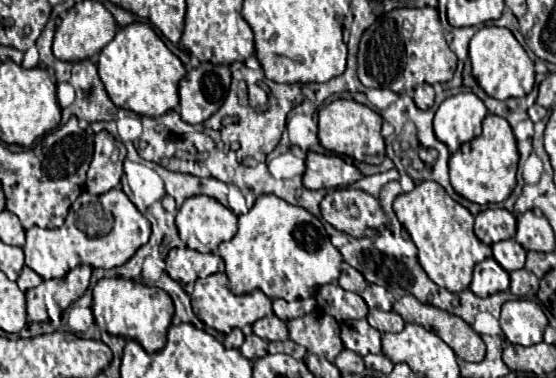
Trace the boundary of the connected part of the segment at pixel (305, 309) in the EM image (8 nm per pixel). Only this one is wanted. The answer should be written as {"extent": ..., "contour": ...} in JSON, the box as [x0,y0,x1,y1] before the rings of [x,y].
{"extent":[272,297,317,322],"contour":[[[314,297],[292,302],[287,302],[284,299],[275,299],[272,301],[274,314],[281,320],[284,320],[284,322],[309,314],[316,307],[317,302]]]}

